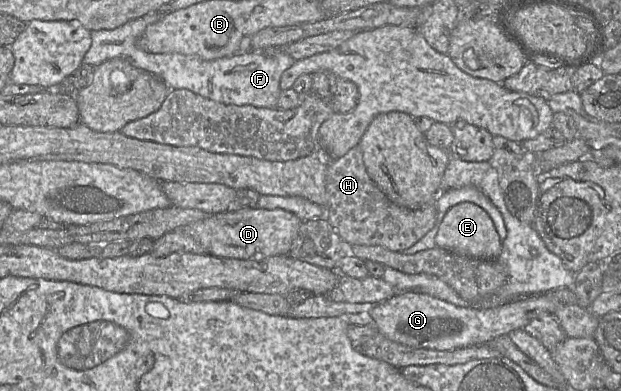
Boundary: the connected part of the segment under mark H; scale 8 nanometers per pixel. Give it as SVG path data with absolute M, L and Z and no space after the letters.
M359 145L327 165L328 206L325 217L350 245L383 246L403 252L423 238L436 223L436 205L409 209L393 203L370 178Z

